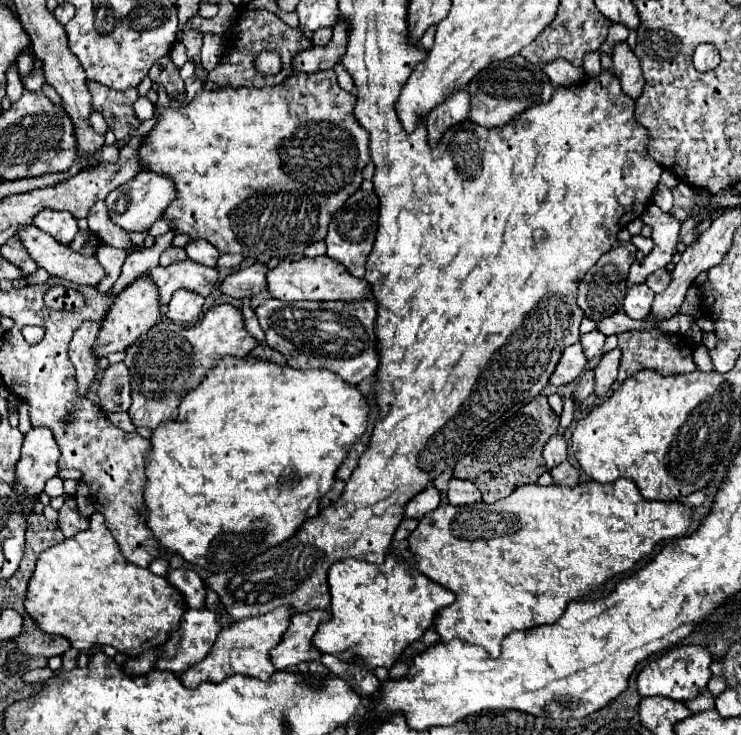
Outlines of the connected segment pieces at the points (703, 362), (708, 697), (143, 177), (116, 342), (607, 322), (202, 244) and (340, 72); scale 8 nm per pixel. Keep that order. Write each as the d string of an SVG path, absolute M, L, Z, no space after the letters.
M698 345L694 349L694 355L692 357L694 357L694 363L696 363L696 367L700 371L710 371L712 369L712 363L708 361L708 349L704 345Z
M706 689L705 692L700 693L698 697L694 697L692 701L688 701L686 705L688 705L688 709L694 711L694 713L708 711L708 709L714 707L714 695Z
M142 169L132 181L108 193L104 201L106 201L108 217L112 219L112 223L122 227L126 233L134 233L134 231L148 231L152 223L160 219L160 213L164 213L172 197L176 197L176 189L172 189L172 181L168 181L166 177L160 177L158 173Z
M148 277L136 279L132 285L128 285L110 305L110 311L106 313L106 319L102 321L100 333L92 345L92 353L102 359L110 353L124 351L132 341L136 341L140 335L144 335L160 317L160 305L158 305L158 295L156 295L156 285L148 281Z
M614 313L612 317L606 317L598 323L598 329L604 333L604 335L616 335L616 333L622 333L622 331L634 331L634 329L644 329L644 323L642 321L634 321L630 319L628 315L624 313Z
M190 239L184 245L184 249L186 249L186 255L192 261L196 261L200 265L206 265L206 267L216 267L216 261L220 257L220 253L216 251L216 247L208 245L208 241L204 241L204 239L196 239L196 241Z
M340 63L335 65L333 69L337 75L340 87L348 93L353 93L355 91L355 86L351 75Z

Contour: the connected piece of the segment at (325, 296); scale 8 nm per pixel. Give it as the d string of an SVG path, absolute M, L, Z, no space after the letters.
M326 255L300 261L282 261L266 273L266 281L268 293L282 301L352 301L370 295L370 285L364 279L348 277L348 273L344 273L344 265L336 265L336 261L330 261Z

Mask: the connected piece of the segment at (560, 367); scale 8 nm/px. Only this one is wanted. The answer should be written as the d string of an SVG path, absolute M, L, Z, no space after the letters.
M570 345L568 349L564 349L552 377L550 377L550 385L554 387L560 387L560 385L566 385L570 381L574 381L584 369L586 369L586 363L588 359L584 357L580 345Z

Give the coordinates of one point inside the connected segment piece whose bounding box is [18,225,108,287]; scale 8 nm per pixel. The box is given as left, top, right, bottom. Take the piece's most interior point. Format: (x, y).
(58, 260)

